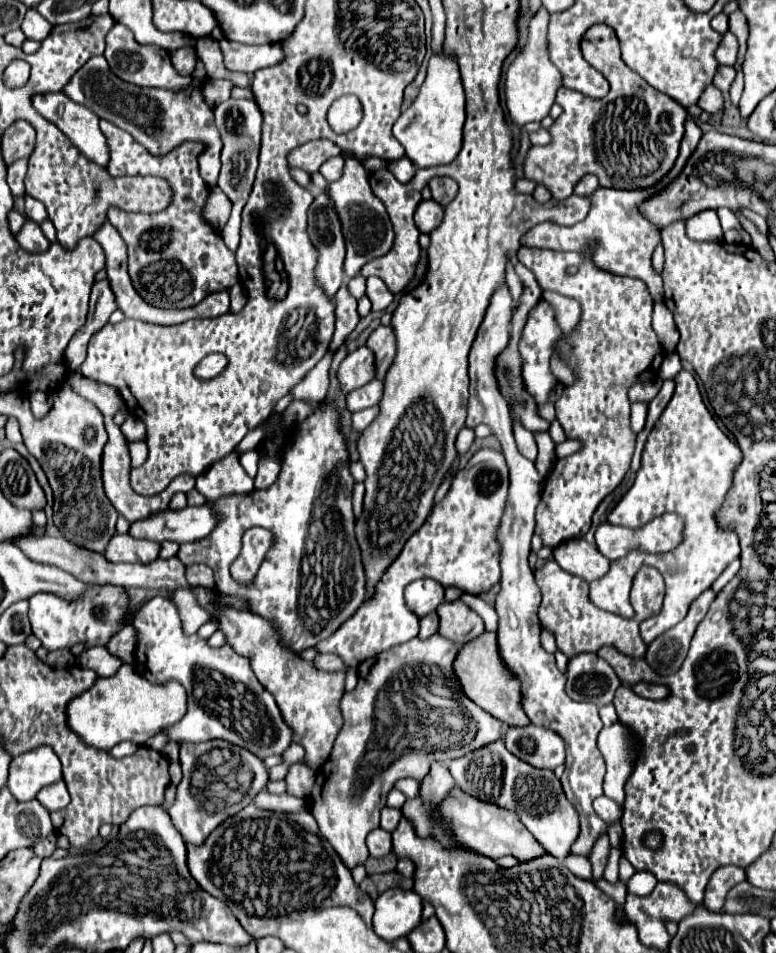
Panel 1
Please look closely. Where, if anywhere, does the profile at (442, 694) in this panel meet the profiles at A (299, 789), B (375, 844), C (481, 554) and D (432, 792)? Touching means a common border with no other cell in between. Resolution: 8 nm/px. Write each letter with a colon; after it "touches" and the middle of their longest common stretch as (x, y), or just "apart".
A: touches (313, 785)
B: touches (365, 840)
C: touches (386, 649)
D: touches (431, 764)

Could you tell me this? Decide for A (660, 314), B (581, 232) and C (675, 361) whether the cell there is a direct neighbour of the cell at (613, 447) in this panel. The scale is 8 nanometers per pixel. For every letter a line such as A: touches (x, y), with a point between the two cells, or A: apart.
A: touches (653, 329)
B: touches (622, 275)
C: touches (660, 364)

